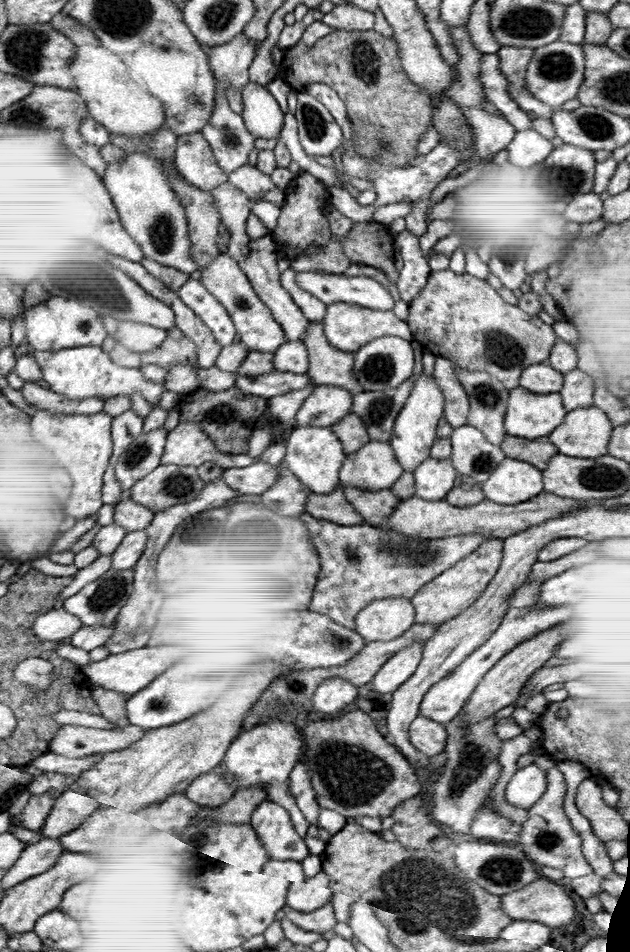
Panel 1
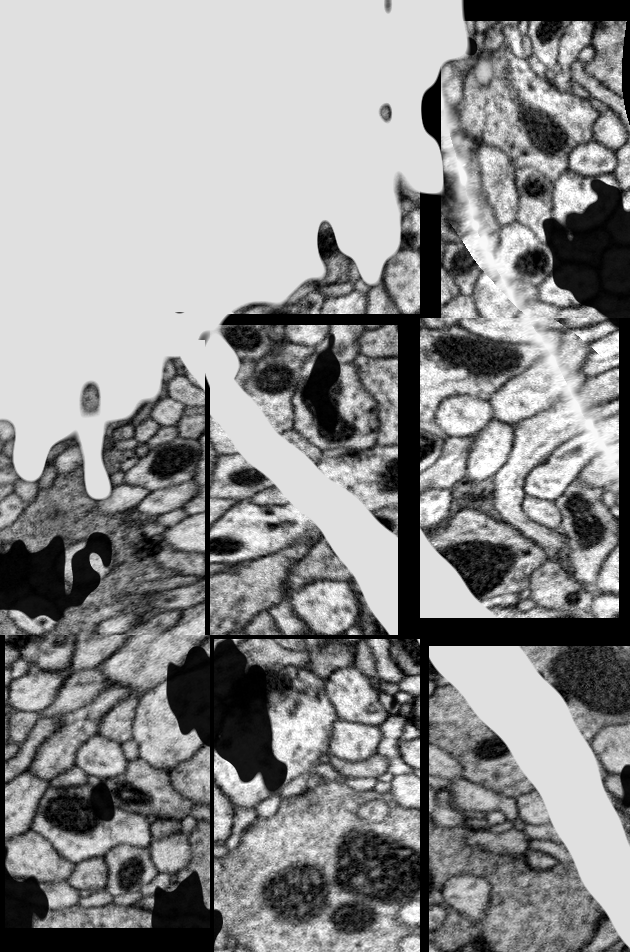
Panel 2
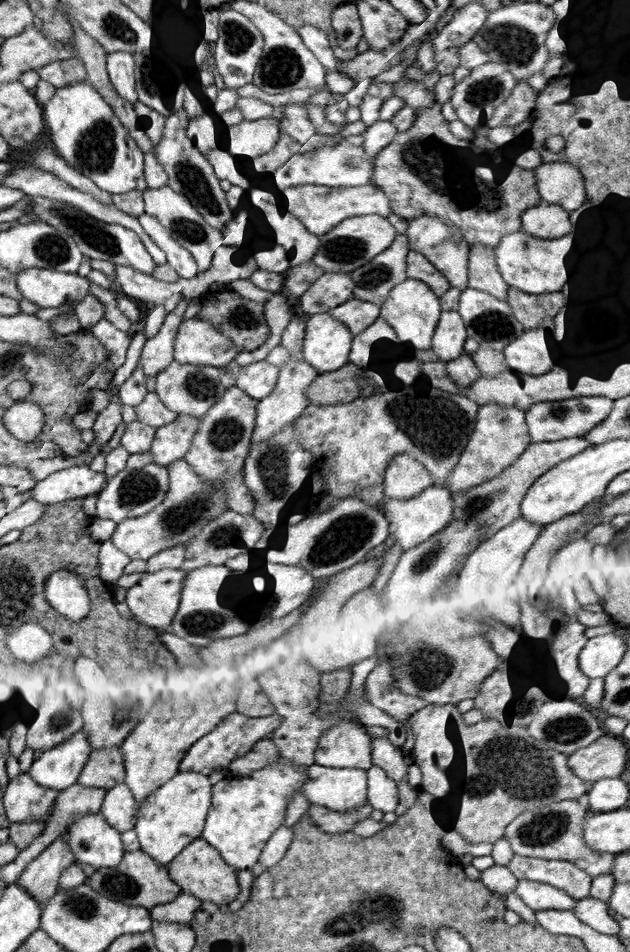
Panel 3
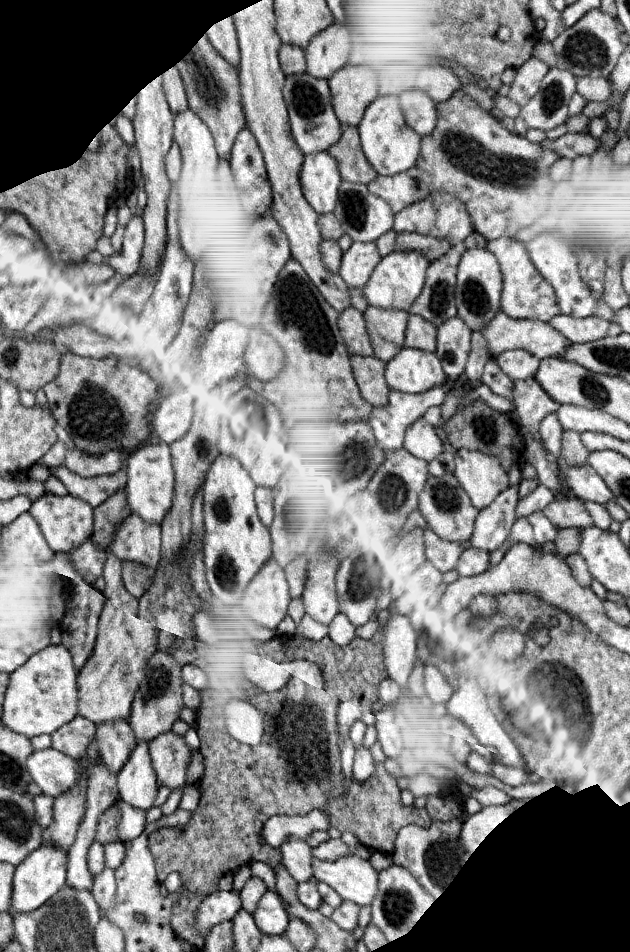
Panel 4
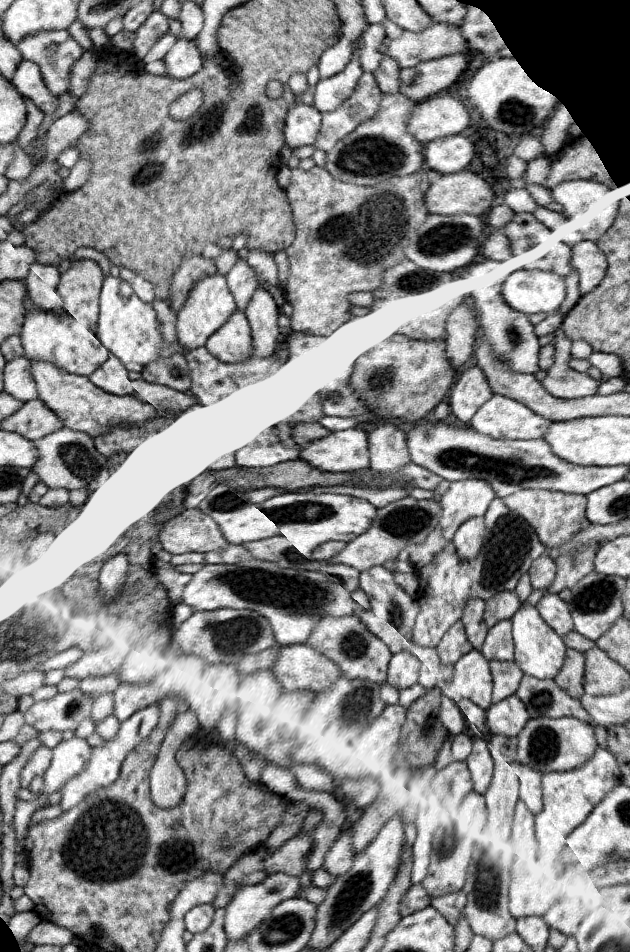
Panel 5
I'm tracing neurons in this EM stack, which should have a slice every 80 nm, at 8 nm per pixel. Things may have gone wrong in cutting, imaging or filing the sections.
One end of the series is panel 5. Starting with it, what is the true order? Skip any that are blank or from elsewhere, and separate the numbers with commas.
5, 3, 4, 2, 1

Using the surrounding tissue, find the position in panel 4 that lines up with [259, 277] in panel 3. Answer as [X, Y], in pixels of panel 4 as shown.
[504, 388]

